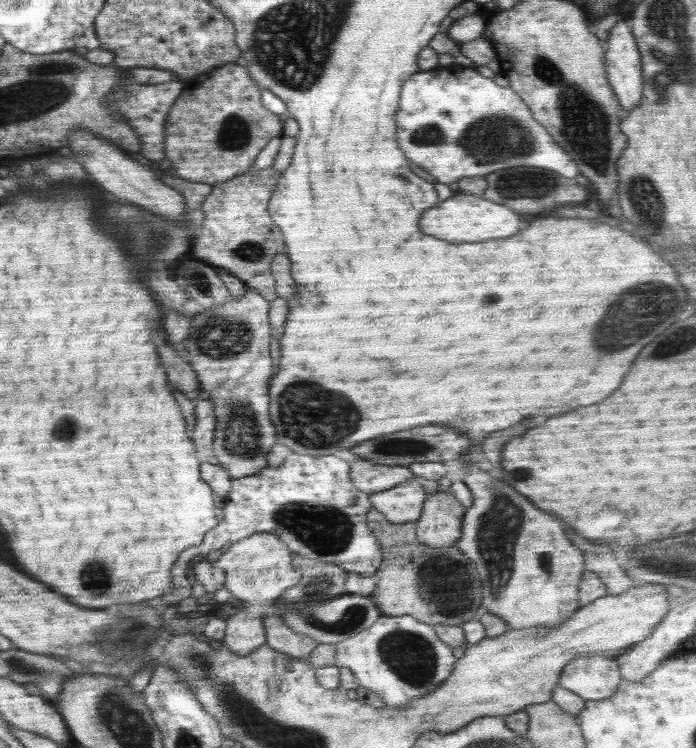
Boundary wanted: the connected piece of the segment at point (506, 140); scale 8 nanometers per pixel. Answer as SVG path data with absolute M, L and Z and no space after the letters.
M451 65L414 73L403 83L394 120L396 142L407 160L447 185L464 176L486 176L512 166L542 166L566 178L580 173L566 152L532 118L518 94L509 86L498 86L484 78L476 69Z

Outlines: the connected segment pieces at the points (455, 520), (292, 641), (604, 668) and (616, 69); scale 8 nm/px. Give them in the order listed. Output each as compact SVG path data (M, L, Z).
M450 492L427 496L422 514L416 521L417 539L429 548L454 547L460 540L466 507Z
M266 614L263 624L267 645L290 656L306 661L310 656L310 652L319 644L312 637L302 635L302 633L285 626L279 616Z
M578 656L562 668L560 687L584 700L606 700L614 695L623 680L615 658Z
M620 19L610 29L604 62L607 78L621 113L634 109L643 92L642 58L631 31L631 19Z

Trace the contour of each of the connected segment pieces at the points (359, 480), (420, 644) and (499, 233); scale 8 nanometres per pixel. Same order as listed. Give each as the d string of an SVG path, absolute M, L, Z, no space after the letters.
M356 459L351 462L350 480L360 491L375 493L388 490L404 482L410 482L415 474L406 466L372 464L370 460Z
M383 615L372 627L335 647L336 666L352 670L362 687L384 698L385 706L394 708L404 708L408 702L434 692L449 678L457 662L453 648L438 638L432 626L409 615Z
M454 196L448 198L438 205L426 209L424 214L420 215L420 232L428 234L428 236L438 236L440 240L448 242L462 243L482 242L490 240L490 238L508 238L516 233L520 228L524 228L524 224L520 222L518 214L508 210L502 204L484 200L482 196Z

